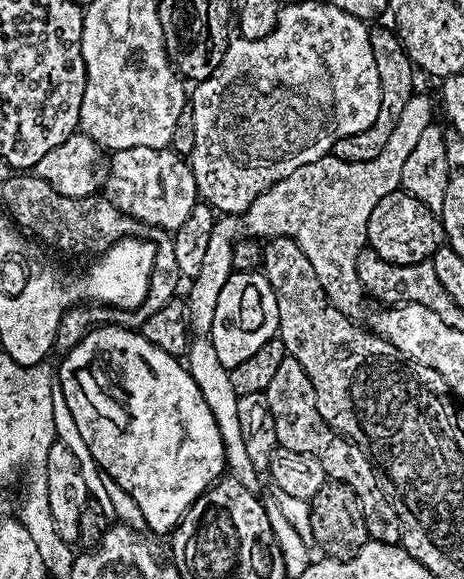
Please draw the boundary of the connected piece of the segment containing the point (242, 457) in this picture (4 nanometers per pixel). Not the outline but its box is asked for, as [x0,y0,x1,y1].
[187,337,262,492]

